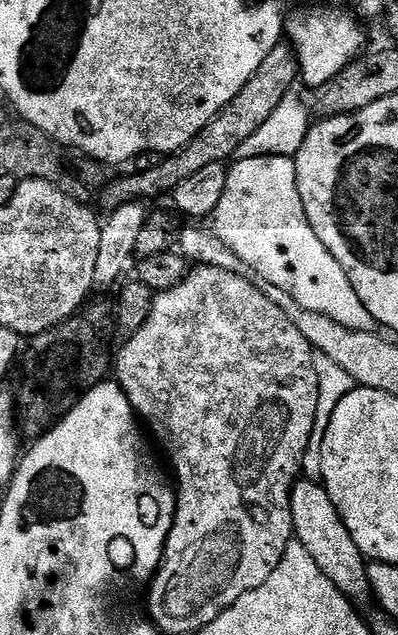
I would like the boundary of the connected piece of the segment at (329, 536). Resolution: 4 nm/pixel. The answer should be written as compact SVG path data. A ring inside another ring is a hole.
M298 480L291 491L291 515L294 538L307 549L307 555L315 559L319 571L323 571L327 579L335 582L346 597L368 598L371 593L371 573L367 568L367 559L359 551L359 547L355 547L355 539L351 539L351 531L347 531L339 511L335 511L335 503L331 503L331 495L327 495L325 486L320 480Z

